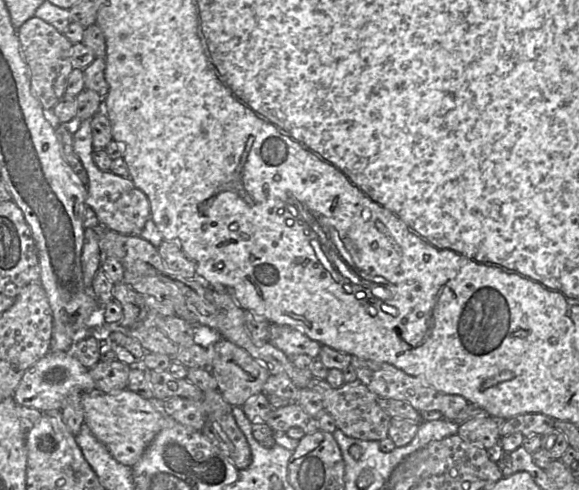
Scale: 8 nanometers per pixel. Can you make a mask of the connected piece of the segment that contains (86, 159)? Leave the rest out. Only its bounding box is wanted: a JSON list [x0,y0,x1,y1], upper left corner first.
[72,119,152,236]

